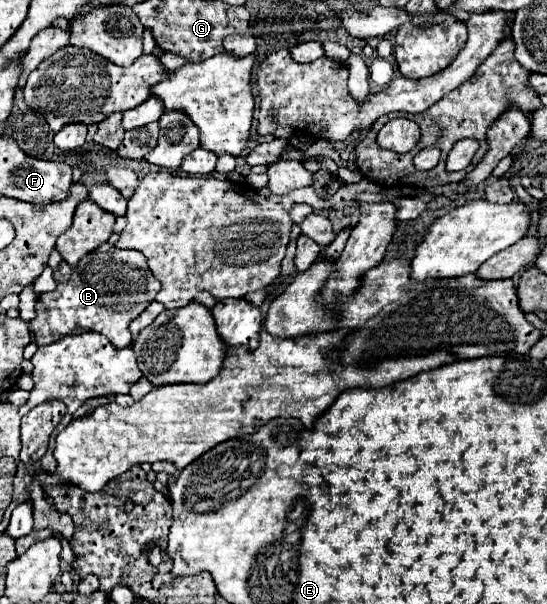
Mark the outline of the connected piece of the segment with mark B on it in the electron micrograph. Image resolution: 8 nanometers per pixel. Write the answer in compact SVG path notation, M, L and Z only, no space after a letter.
M105 242L101 244L93 254L87 254L77 268L69 266L67 262L61 262L59 270L55 270L57 290L41 294L37 298L37 316L29 322L29 328L33 330L37 346L47 346L57 340L61 340L67 334L79 334L79 332L99 332L109 338L109 342L117 348L127 348L133 342L133 336L129 332L131 320L135 320L153 300L155 294L161 290L161 282L157 282L151 276L151 270L147 268L145 256L135 250L117 250L113 244Z

